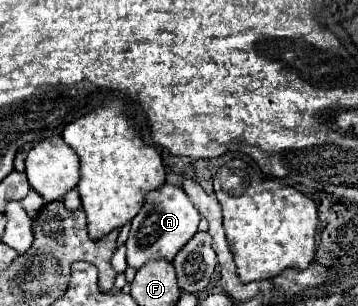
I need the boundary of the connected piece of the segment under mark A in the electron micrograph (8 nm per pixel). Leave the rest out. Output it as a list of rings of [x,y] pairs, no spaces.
[[[165,183],[159,189],[147,193],[145,205],[137,213],[137,217],[131,221],[129,239],[125,243],[129,267],[133,267],[137,271],[145,263],[155,261],[155,259],[173,261],[175,255],[181,251],[181,247],[187,245],[187,241],[197,233],[199,221],[201,221],[199,211],[189,201],[189,197],[183,193],[183,189]]]

